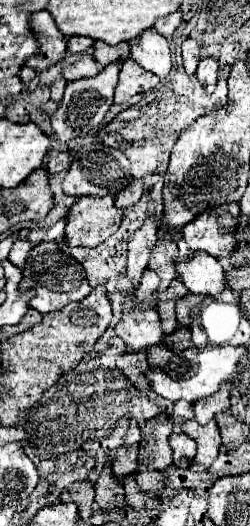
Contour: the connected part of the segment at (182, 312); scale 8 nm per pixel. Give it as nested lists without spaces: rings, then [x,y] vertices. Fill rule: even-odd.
[[[188,292],[184,298],[180,298],[180,300],[176,302],[176,318],[178,318],[178,322],[184,324],[184,326],[190,326],[190,310],[192,310],[196,304],[200,304],[204,298],[206,298],[206,296],[192,294],[192,292]]]

